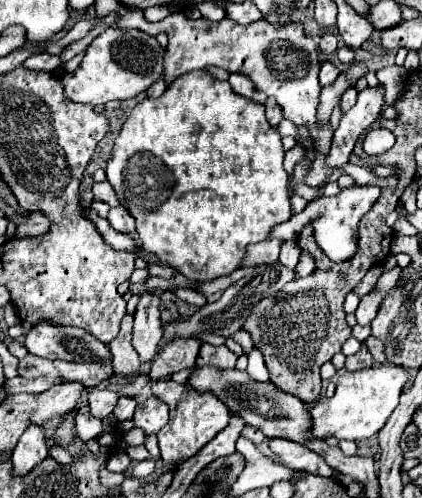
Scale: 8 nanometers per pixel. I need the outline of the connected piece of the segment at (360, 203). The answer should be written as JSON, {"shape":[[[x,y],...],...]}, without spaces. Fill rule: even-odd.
{"shape":[[[350,186],[350,188],[342,188],[336,196],[332,198],[318,198],[308,202],[308,206],[302,212],[312,212],[312,228],[314,228],[314,236],[318,246],[324,250],[324,254],[334,260],[334,262],[342,262],[348,260],[356,254],[356,242],[358,242],[358,222],[360,218],[372,208],[372,204],[378,200],[380,196],[380,188],[378,186]]]}

